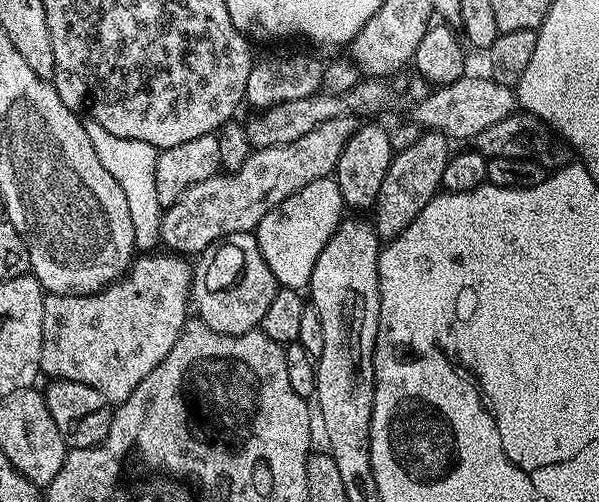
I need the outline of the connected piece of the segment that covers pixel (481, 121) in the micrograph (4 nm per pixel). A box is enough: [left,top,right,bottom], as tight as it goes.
[412,73,515,141]

